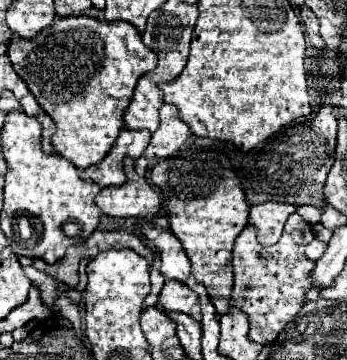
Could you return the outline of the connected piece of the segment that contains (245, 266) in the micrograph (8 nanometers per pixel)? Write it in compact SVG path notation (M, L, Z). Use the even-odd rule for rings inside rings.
M250 225L236 237L232 249L234 287L230 303L248 315L248 337L254 343L272 343L284 325L288 325L288 321L302 309L302 299L312 287L312 269L316 265L304 257L304 247L306 243L300 243L298 239L280 239L276 245L264 247L256 241L256 229Z

